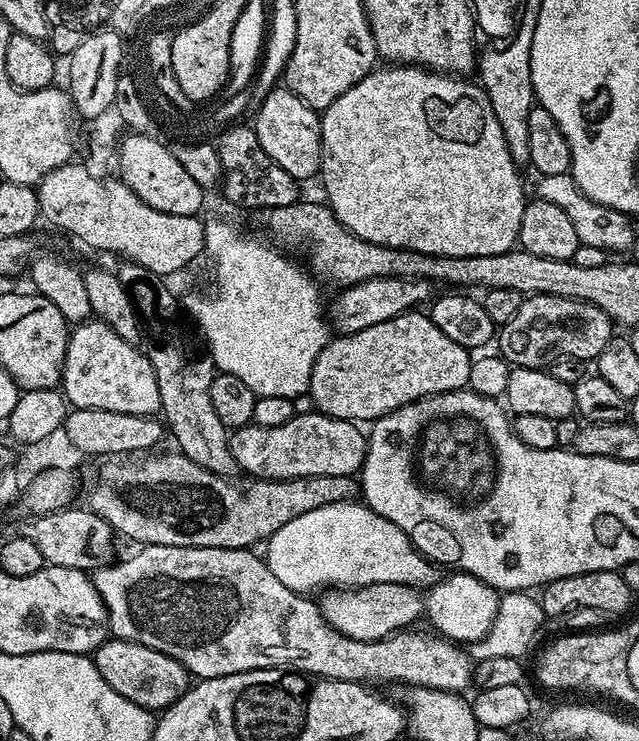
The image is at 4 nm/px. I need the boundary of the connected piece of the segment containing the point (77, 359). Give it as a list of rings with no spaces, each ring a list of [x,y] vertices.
[[[89,318],[71,329],[68,345],[64,351],[64,375],[62,391],[64,399],[72,408],[86,410],[114,410],[118,414],[138,414],[139,416],[156,416],[160,412],[160,395],[158,394],[158,378],[154,378],[154,366],[147,351],[136,344],[120,338],[101,320]]]

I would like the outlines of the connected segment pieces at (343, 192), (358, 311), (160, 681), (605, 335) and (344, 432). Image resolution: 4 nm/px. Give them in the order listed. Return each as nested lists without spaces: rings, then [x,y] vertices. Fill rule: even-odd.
[[[398,64],[395,66],[377,66],[362,78],[342,98],[334,98],[328,108],[323,109],[320,118],[320,171],[318,180],[324,183],[324,196],[329,208],[358,238],[366,242],[374,242],[387,248],[409,248],[431,256],[489,256],[513,251],[520,235],[522,214],[526,203],[524,196],[524,180],[520,177],[521,169],[510,158],[510,146],[506,146],[506,134],[502,134],[502,126],[498,126],[498,117],[494,114],[494,106],[490,106],[490,98],[479,83],[468,81],[456,74],[430,72],[419,66]]]
[[[383,276],[349,284],[339,291],[342,293],[339,294],[338,300],[330,304],[331,331],[336,334],[347,334],[366,330],[366,326],[378,326],[378,322],[386,322],[390,318],[398,318],[427,305],[434,296],[432,288],[434,284],[431,280],[407,280],[397,276]]]
[[[109,638],[96,648],[94,659],[98,674],[110,682],[113,690],[118,690],[122,698],[130,698],[130,702],[149,710],[170,707],[190,687],[190,674],[177,660],[138,642]]]
[[[529,295],[523,302],[518,314],[510,318],[498,332],[498,344],[500,340],[499,355],[508,361],[509,365],[518,368],[542,368],[564,357],[574,358],[583,362],[595,361],[598,354],[614,338],[614,322],[597,304],[590,304],[587,300],[571,300],[561,296],[534,296]]]
[[[312,410],[306,417],[296,415],[282,426],[258,426],[251,423],[237,428],[228,437],[230,453],[241,473],[258,480],[293,480],[304,475],[359,473],[368,449],[361,425],[350,420],[339,420]],[[304,423],[308,423],[308,460],[304,457]],[[308,464],[308,468],[306,467]]]

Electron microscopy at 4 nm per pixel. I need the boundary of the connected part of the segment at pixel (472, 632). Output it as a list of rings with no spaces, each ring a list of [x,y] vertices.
[[[453,571],[427,589],[428,597],[420,597],[421,589],[410,584],[378,582],[363,586],[332,586],[324,597],[319,597],[320,613],[346,638],[362,642],[381,640],[401,630],[408,630],[425,612],[439,635],[453,642],[475,642],[484,639],[492,628],[500,609],[500,596],[495,588],[474,578],[468,572]]]

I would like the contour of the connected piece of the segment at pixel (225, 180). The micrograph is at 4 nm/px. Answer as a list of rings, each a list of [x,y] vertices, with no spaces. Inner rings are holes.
[[[236,122],[224,128],[214,140],[225,198],[240,208],[251,210],[297,203],[301,199],[301,181],[286,174],[286,170],[282,170],[282,166],[278,166],[278,162],[274,162],[266,150],[262,150],[262,142],[258,142],[258,134],[251,123],[242,123]]]

